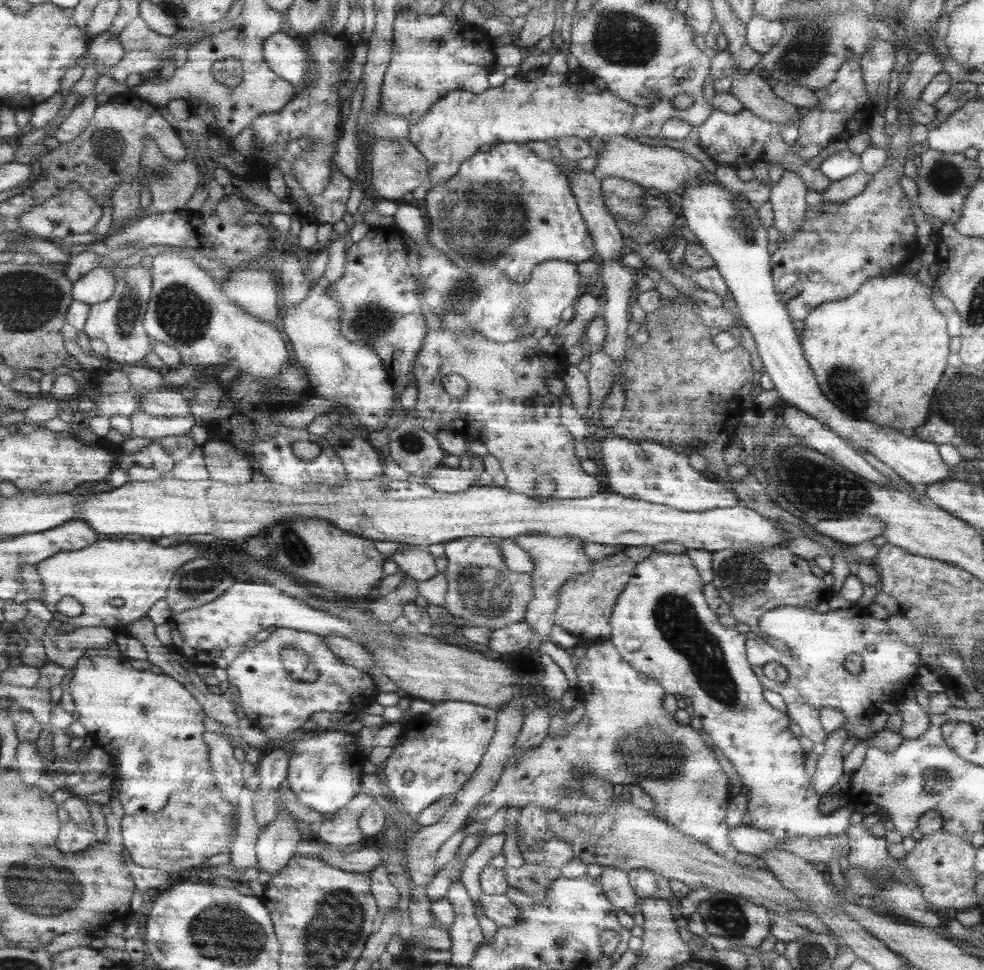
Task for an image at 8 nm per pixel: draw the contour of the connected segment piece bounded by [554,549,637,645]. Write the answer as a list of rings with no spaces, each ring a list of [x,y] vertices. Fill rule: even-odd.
[[[624,549],[613,551],[601,560],[592,559],[588,571],[573,576],[566,584],[562,584],[554,614],[556,626],[590,645],[610,641],[610,614],[614,611],[622,590],[628,585],[636,565]]]

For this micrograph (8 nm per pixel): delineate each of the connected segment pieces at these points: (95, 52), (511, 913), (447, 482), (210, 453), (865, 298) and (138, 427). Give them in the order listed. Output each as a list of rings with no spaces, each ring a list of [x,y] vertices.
[[[108,31],[92,38],[88,60],[97,65],[114,66],[127,55],[127,50],[118,35]]]
[[[480,893],[479,904],[484,916],[494,920],[498,927],[511,927],[520,920],[519,908],[505,894]]]
[[[441,466],[425,476],[425,483],[440,492],[458,494],[469,491],[476,481],[474,469]]]
[[[210,440],[204,444],[204,450],[212,479],[232,484],[248,484],[257,479],[246,452],[232,441]]]
[[[903,270],[890,275],[879,275],[861,284],[861,287],[854,292],[854,296],[836,300],[836,302],[822,303],[803,320],[804,327],[798,333],[804,356],[812,372],[814,372],[816,380],[818,380],[817,383],[822,393],[834,406],[844,410],[848,416],[853,416],[856,420],[860,420],[860,418],[862,420],[870,420],[874,424],[897,429],[908,436],[913,436],[915,430],[926,422],[930,400],[934,396],[934,390],[936,390],[940,378],[942,378],[942,372],[946,368],[946,358],[950,354],[948,352],[948,340],[950,340],[950,336],[946,334],[946,320],[944,320],[944,316],[938,310],[934,310],[934,304],[930,300],[932,290],[933,288],[922,285],[922,282],[916,279],[915,275],[907,274]]]
[[[139,410],[132,415],[134,437],[150,438],[160,441],[168,436],[184,436],[192,432],[197,425],[194,414],[190,416],[166,417],[154,416],[144,410]]]

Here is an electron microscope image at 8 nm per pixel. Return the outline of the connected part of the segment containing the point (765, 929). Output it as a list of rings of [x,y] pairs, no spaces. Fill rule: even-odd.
[[[712,893],[709,899],[699,903],[696,912],[702,915],[708,933],[715,937],[728,938],[742,949],[754,950],[770,934],[768,910],[743,899],[740,895],[725,896]]]

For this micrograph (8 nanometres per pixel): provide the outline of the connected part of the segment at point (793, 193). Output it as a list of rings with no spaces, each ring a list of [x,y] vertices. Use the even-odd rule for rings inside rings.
[[[785,171],[779,182],[773,183],[769,203],[776,230],[781,236],[793,236],[805,220],[808,187],[791,171]]]

